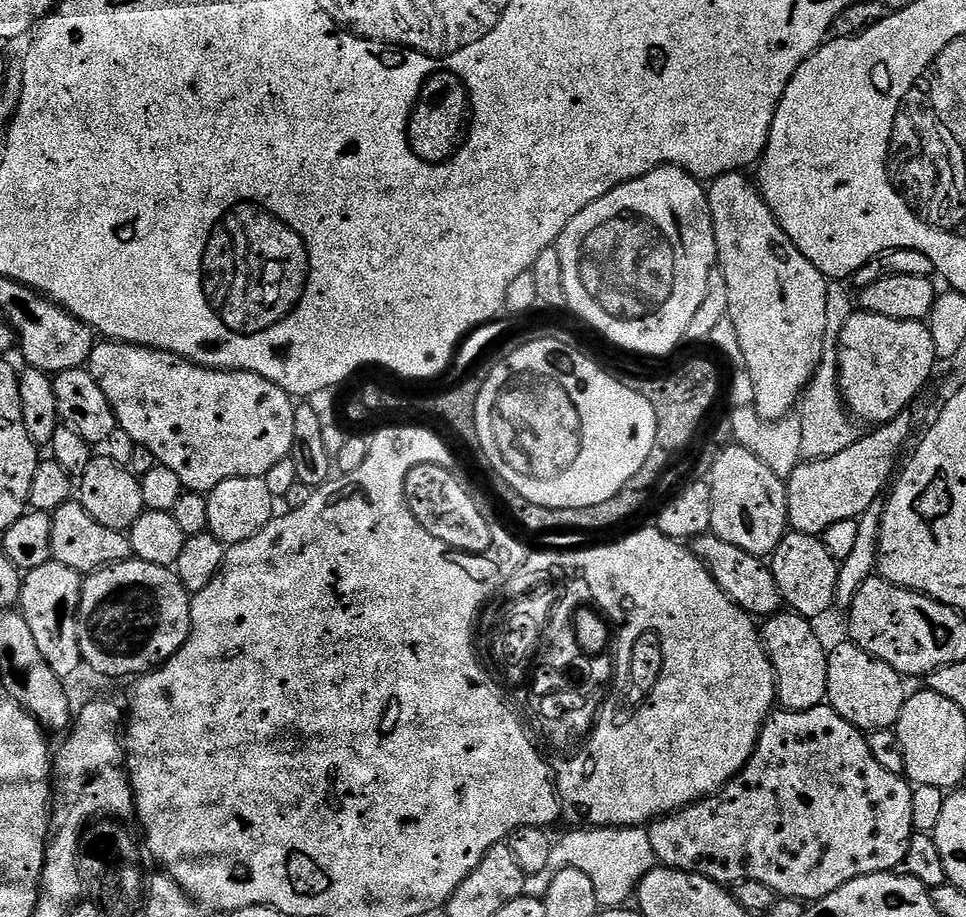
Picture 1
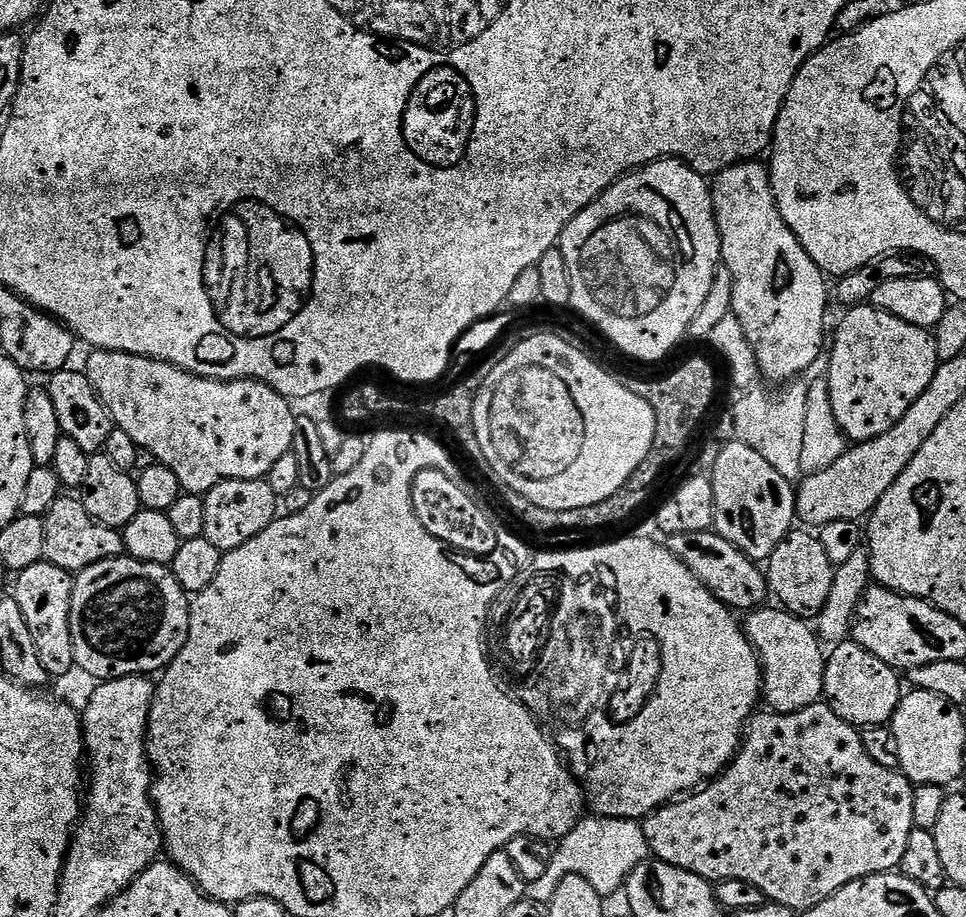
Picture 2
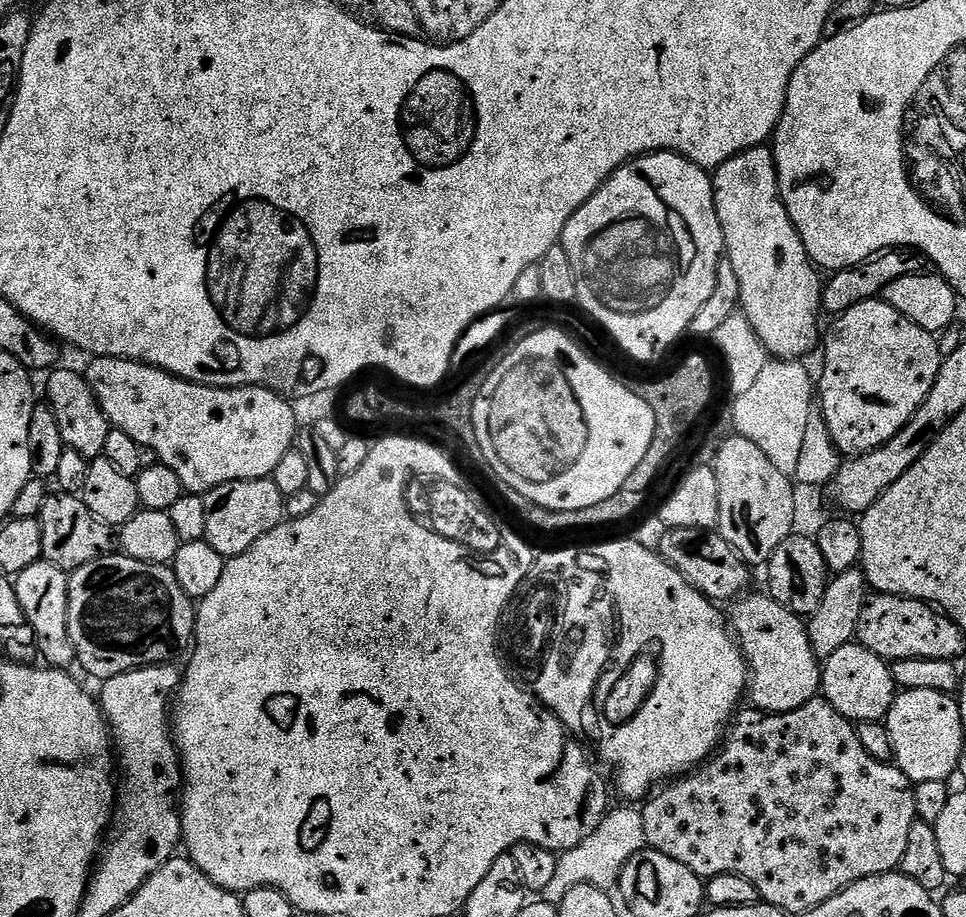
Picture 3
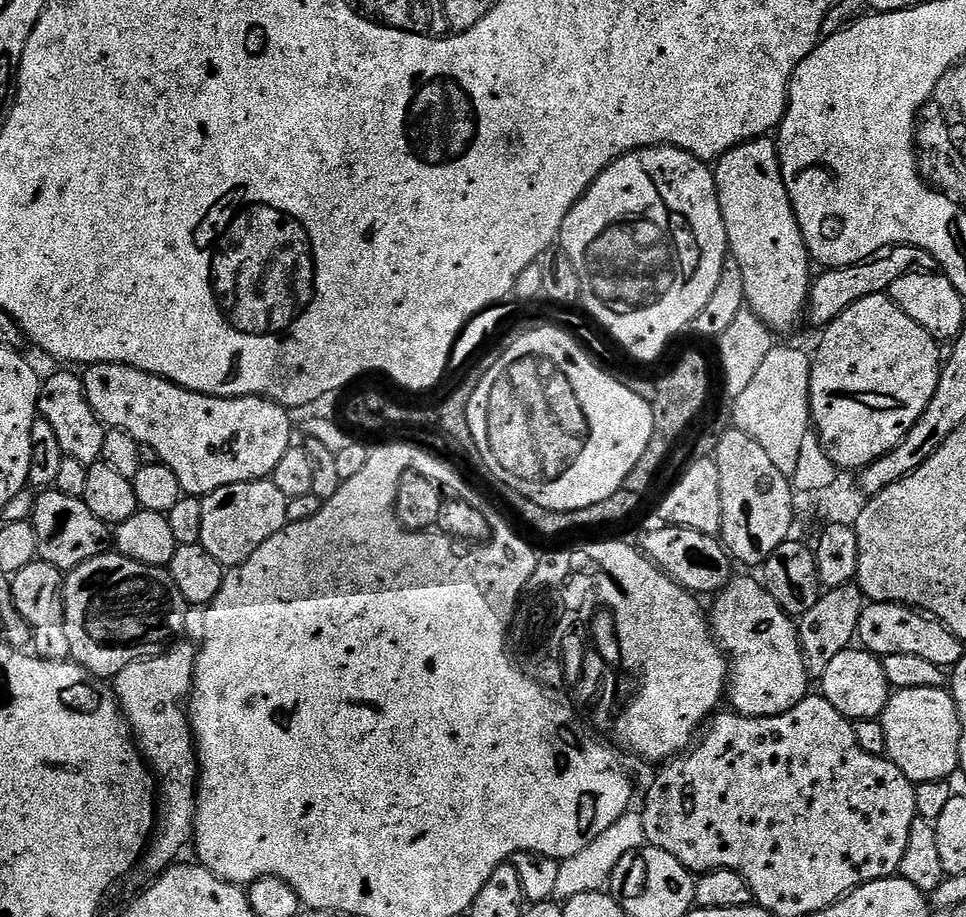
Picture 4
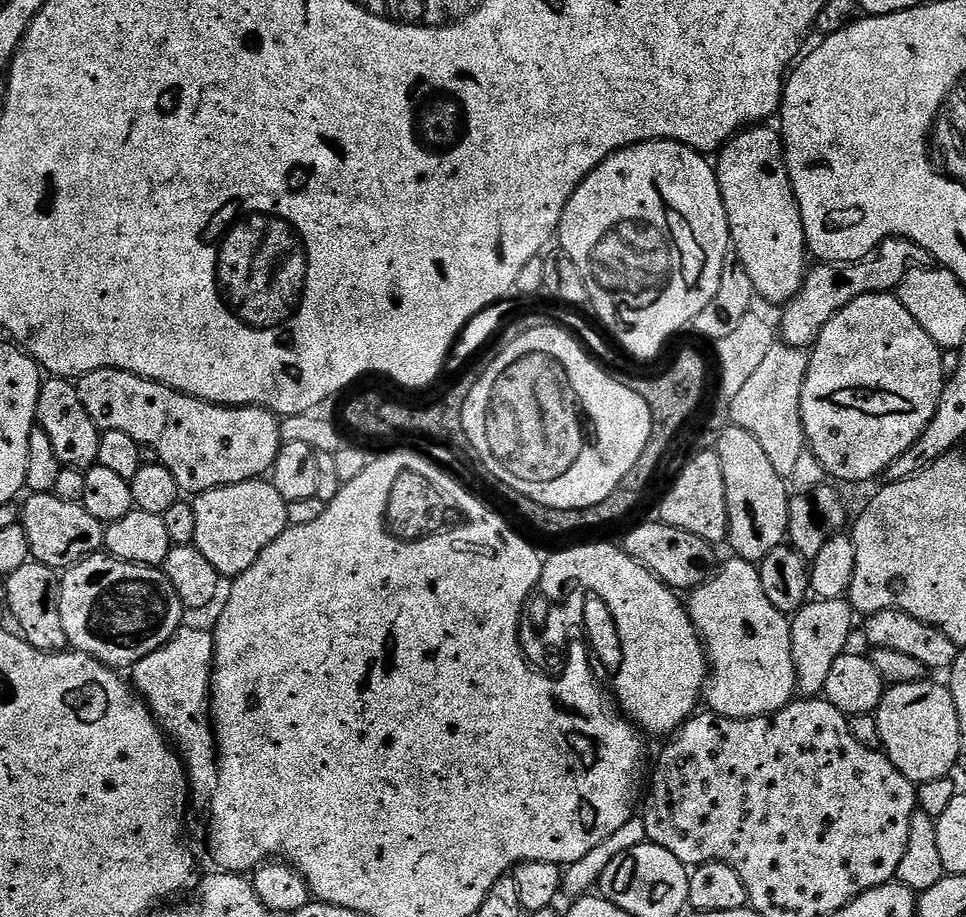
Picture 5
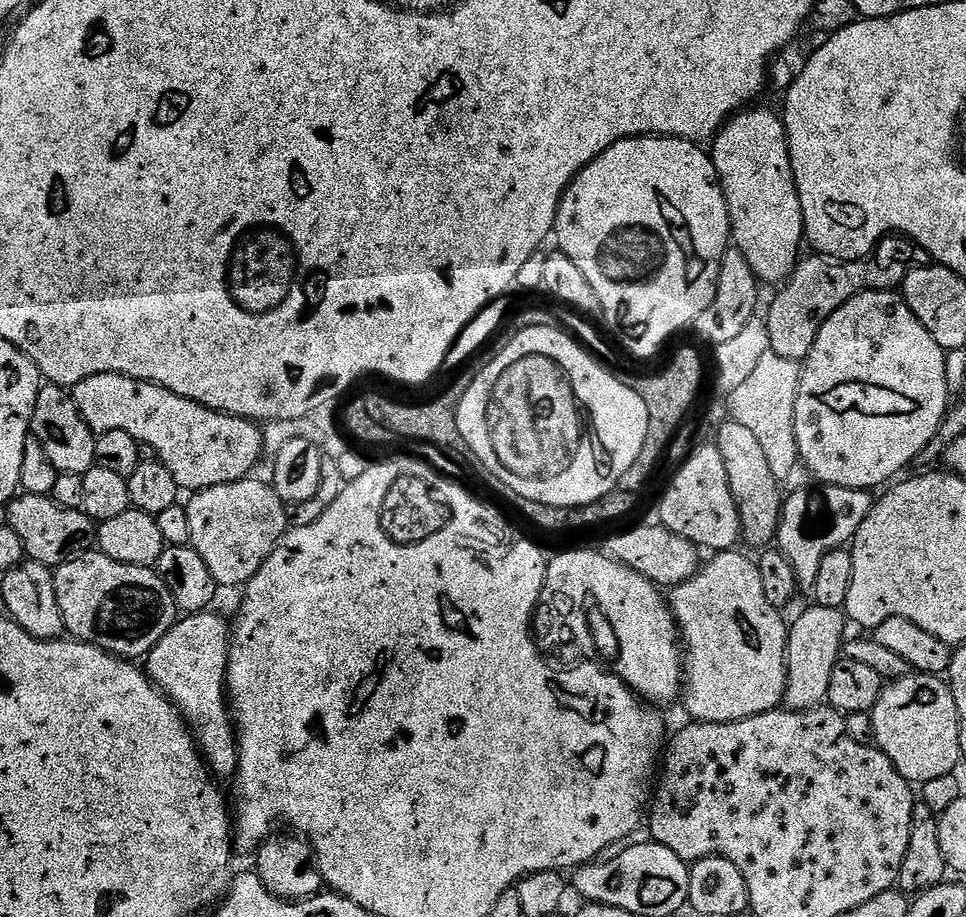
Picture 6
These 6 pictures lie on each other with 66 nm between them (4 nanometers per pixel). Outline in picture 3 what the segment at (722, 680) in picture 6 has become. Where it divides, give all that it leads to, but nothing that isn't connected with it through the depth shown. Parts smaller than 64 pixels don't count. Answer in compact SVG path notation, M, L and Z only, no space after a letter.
M768 594L763 596L745 595L731 605L730 628L738 641L744 660L748 663L747 699L752 699L751 707L762 712L789 712L806 706L806 702L817 699L822 692L822 664L817 660L810 646L808 625L786 606L773 600Z

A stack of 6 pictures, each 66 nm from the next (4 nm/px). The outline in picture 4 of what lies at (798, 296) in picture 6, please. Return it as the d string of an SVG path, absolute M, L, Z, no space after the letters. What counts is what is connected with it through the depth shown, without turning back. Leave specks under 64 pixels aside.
M898 244L891 248L883 248L861 264L851 264L845 268L830 268L813 279L808 290L808 306L806 320L809 320L817 330L823 330L835 322L840 315L854 302L862 298L870 298L887 293L890 285L898 282L908 272L936 272L936 260L921 248L909 244Z

